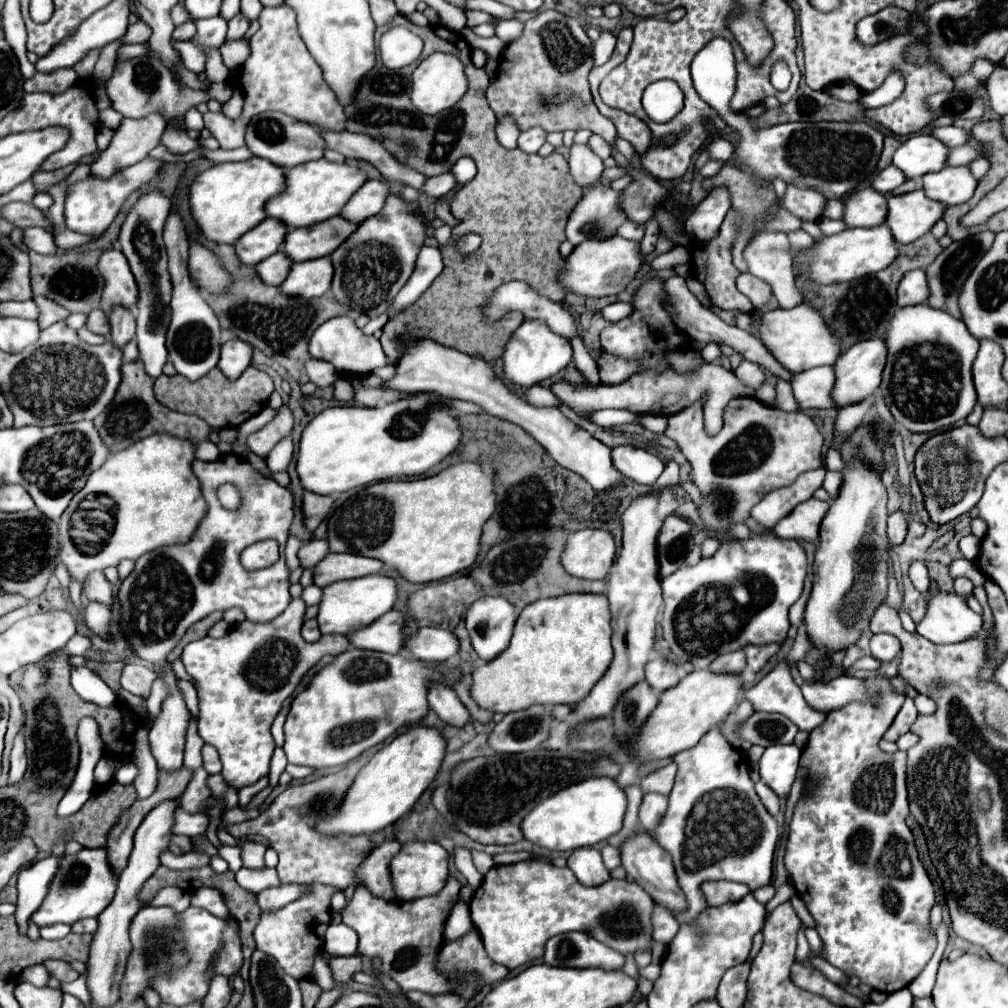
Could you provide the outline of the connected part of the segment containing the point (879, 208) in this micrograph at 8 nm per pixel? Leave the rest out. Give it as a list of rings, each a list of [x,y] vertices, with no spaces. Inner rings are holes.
[[[858,188],[844,200],[842,222],[850,228],[872,228],[880,226],[886,216],[886,196],[872,188]]]

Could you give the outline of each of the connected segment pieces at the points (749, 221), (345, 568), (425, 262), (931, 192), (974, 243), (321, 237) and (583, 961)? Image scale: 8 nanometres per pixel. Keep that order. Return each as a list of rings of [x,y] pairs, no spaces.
[[[724,164],[722,170],[720,170],[716,176],[712,176],[712,178],[704,178],[704,182],[702,182],[702,190],[704,190],[706,194],[712,192],[712,190],[716,190],[716,188],[720,188],[720,186],[724,186],[724,188],[728,190],[732,210],[738,212],[742,217],[741,229],[734,244],[732,244],[734,266],[736,266],[740,272],[746,272],[746,270],[748,270],[748,268],[746,268],[746,262],[744,262],[744,258],[742,258],[742,248],[744,248],[744,244],[749,242],[761,228],[768,228],[769,230],[781,232],[790,232],[790,230],[800,228],[800,220],[798,220],[796,216],[792,216],[786,208],[780,208],[778,196],[776,196],[776,192],[774,192],[772,186],[768,186],[768,184],[762,186],[762,184],[754,182],[752,178],[748,178],[746,174],[742,174],[742,172],[736,170],[734,166]]]
[[[328,554],[324,560],[320,560],[320,564],[314,566],[314,584],[322,588],[338,580],[376,574],[382,566],[384,564],[374,558],[364,558],[356,554]]]
[[[422,246],[418,260],[416,260],[416,268],[410,276],[410,280],[406,282],[406,286],[398,292],[392,310],[400,310],[410,306],[412,302],[416,302],[416,298],[434,282],[434,278],[442,272],[442,256],[438,248],[432,246]]]
[[[944,166],[940,172],[930,172],[922,176],[922,190],[928,198],[948,206],[964,204],[972,198],[978,180],[970,174],[966,166]]]
[[[982,232],[982,234],[976,234],[976,236],[966,238],[962,242],[952,242],[948,248],[944,248],[940,252],[940,256],[936,256],[936,260],[926,268],[926,278],[928,278],[928,288],[930,288],[928,306],[944,310],[944,312],[960,318],[960,310],[958,310],[960,286],[964,284],[964,280],[970,274],[970,270],[984,256],[984,252],[992,246],[992,242],[994,242],[994,234],[992,232]]]
[[[334,216],[332,220],[324,220],[320,224],[294,228],[288,230],[288,236],[282,244],[282,252],[292,262],[324,258],[330,256],[354,230],[356,226],[340,216]]]
[[[566,932],[548,940],[544,962],[560,968],[602,968],[610,972],[622,970],[624,954],[600,944],[586,932]]]

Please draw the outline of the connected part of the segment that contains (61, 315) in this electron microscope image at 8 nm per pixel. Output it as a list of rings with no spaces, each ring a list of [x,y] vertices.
[[[34,296],[34,302],[36,302],[36,306],[40,308],[40,318],[38,318],[40,328],[48,328],[50,324],[64,320],[64,318],[70,314],[66,308],[56,306],[52,300],[48,300],[48,298],[44,298],[44,296]]]

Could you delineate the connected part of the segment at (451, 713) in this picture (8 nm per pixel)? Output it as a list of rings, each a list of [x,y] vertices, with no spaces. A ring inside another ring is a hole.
[[[434,684],[428,692],[428,702],[430,708],[440,716],[440,720],[454,728],[464,728],[468,722],[472,722],[472,716],[466,710],[466,706],[446,684]]]

